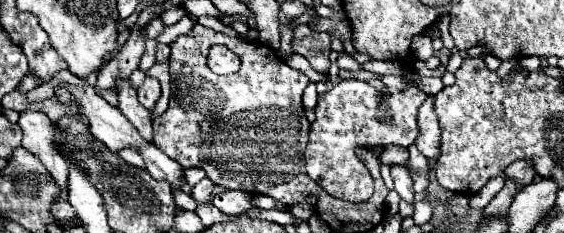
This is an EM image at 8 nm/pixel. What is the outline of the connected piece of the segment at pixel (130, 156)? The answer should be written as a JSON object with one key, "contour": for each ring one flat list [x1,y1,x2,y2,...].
{"contour":[[122,149,122,151,120,151,120,157,122,157,128,165,132,165,132,167,138,167,138,169,144,169,144,167,146,167,144,161,142,161,142,157,140,157,136,151,132,151,132,149]]}

